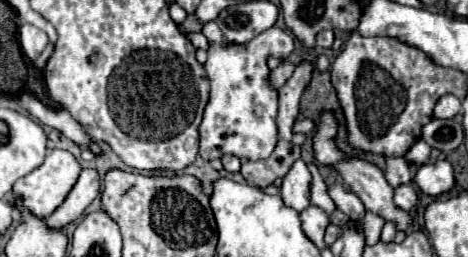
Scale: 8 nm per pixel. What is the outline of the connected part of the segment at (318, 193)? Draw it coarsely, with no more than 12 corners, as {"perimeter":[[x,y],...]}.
{"perimeter":[[309,163],[313,175],[311,203],[327,213],[335,211],[327,187],[315,163]]}

